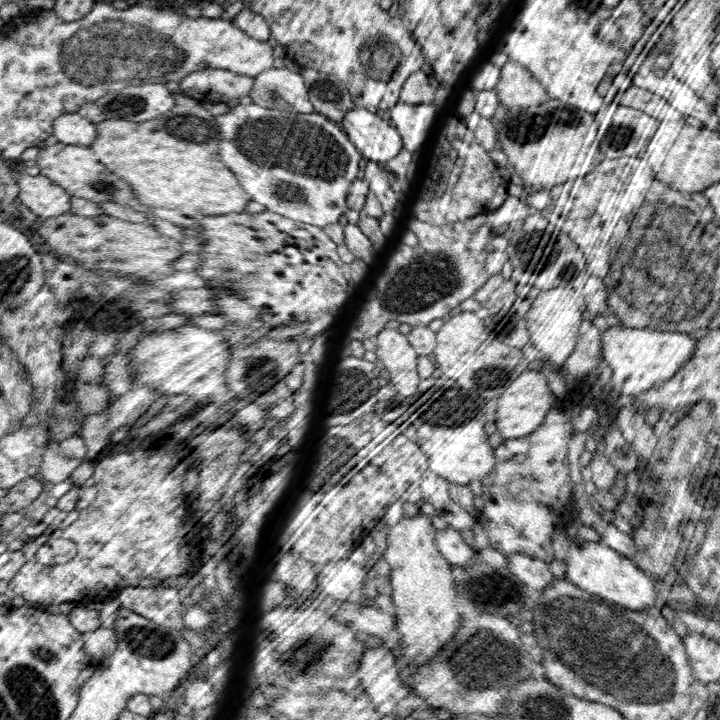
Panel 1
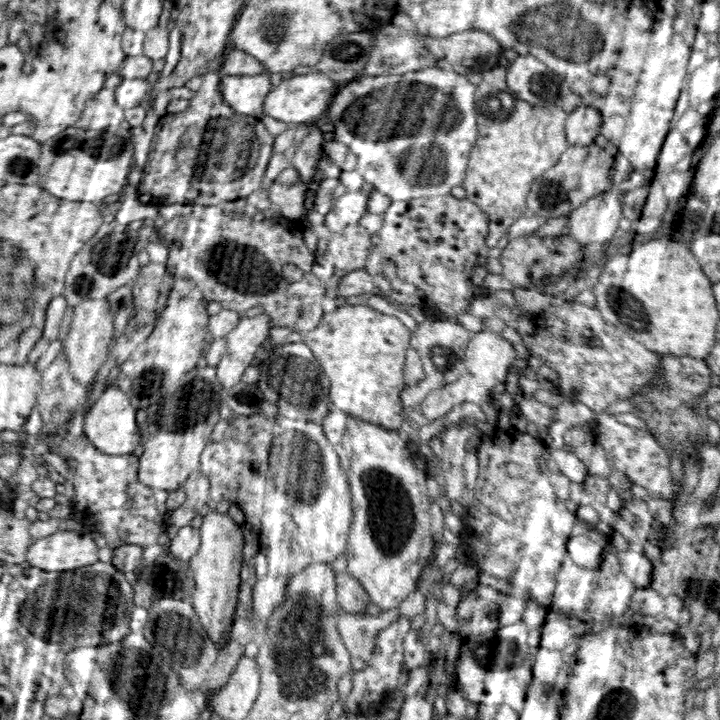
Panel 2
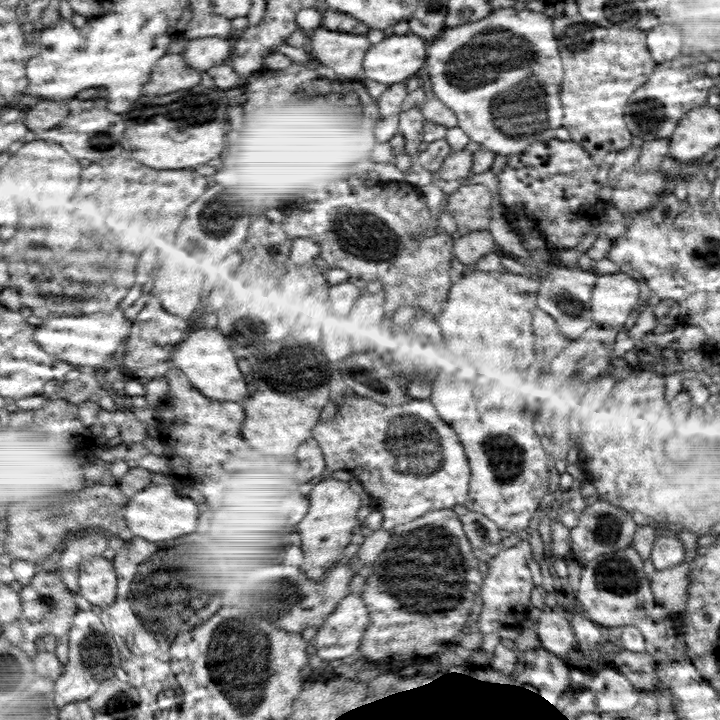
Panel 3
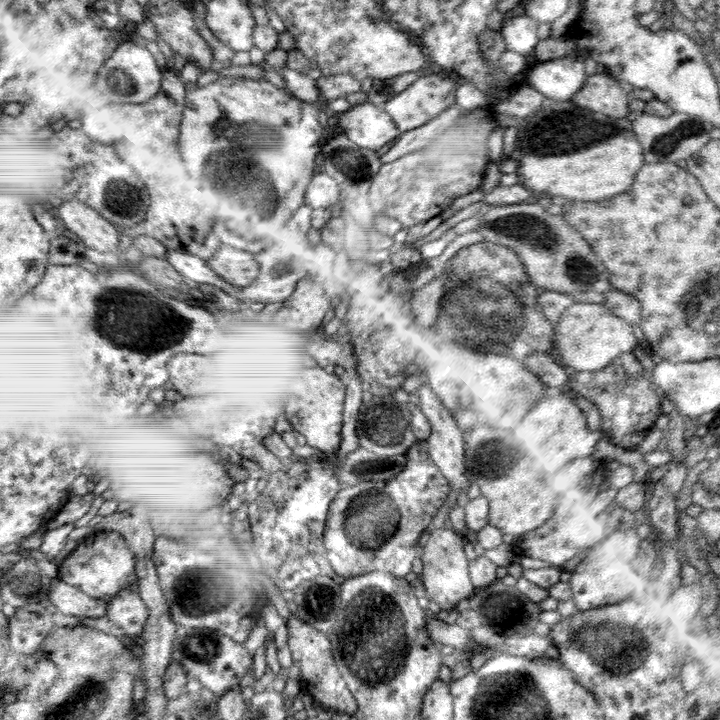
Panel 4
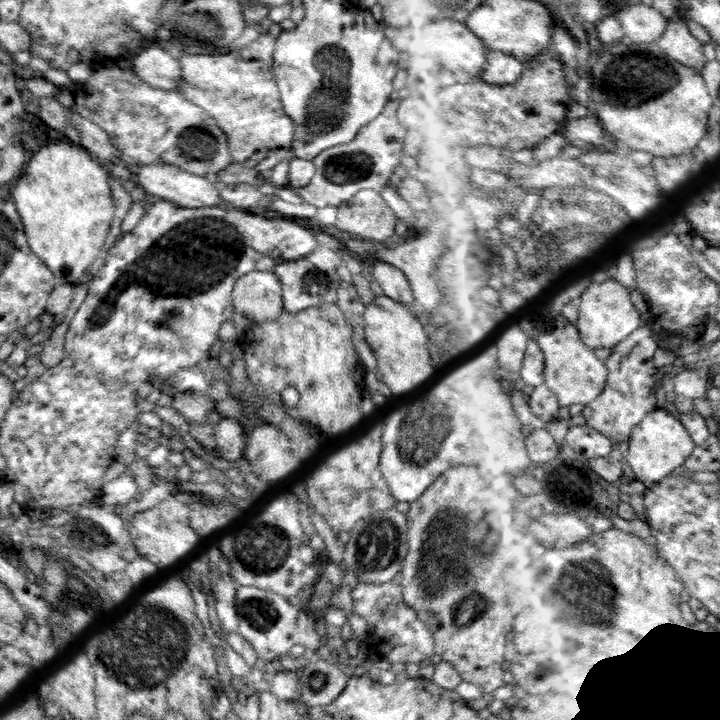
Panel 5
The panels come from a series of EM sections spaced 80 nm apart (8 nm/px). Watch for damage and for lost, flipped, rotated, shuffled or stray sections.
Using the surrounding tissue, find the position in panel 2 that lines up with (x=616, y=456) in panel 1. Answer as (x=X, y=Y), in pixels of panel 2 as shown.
(x=33, y=475)

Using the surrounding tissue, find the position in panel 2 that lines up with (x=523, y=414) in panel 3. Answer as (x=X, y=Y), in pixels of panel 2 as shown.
(x=410, y=464)

